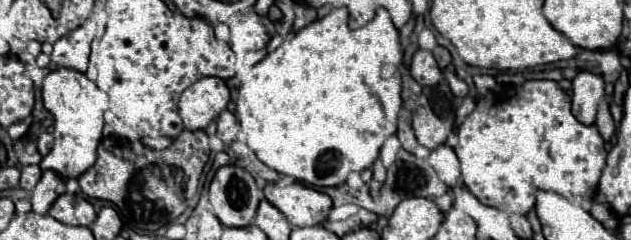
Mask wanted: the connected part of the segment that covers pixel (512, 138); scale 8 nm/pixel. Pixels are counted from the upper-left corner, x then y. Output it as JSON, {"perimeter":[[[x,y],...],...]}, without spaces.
{"perimeter":[[[476,76],[474,82],[478,90],[476,108],[458,126],[458,146],[454,152],[462,164],[464,186],[482,204],[510,214],[528,214],[536,204],[536,190],[548,190],[562,196],[594,196],[606,166],[606,144],[596,124],[586,126],[574,118],[572,100],[560,90],[558,82],[526,80],[520,86],[504,86],[490,76]]]}

